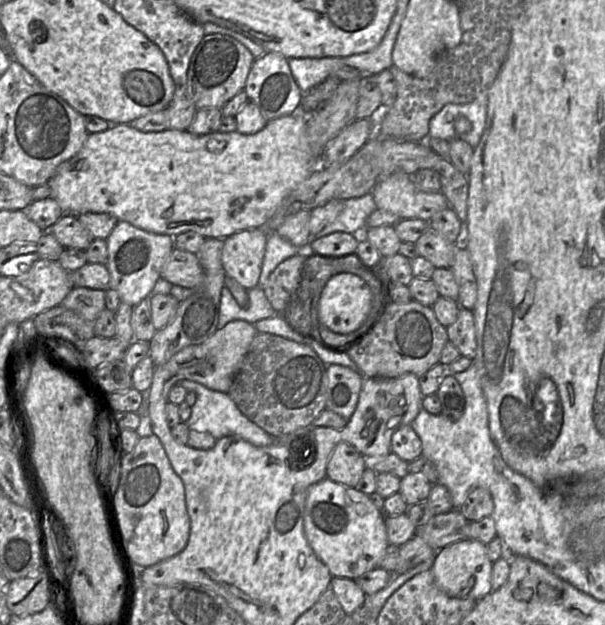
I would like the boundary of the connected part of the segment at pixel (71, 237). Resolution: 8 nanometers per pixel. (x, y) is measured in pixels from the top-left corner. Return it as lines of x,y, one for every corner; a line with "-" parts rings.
63,214
51,226
50,231
64,248
86,250
93,240
90,232
75,214

